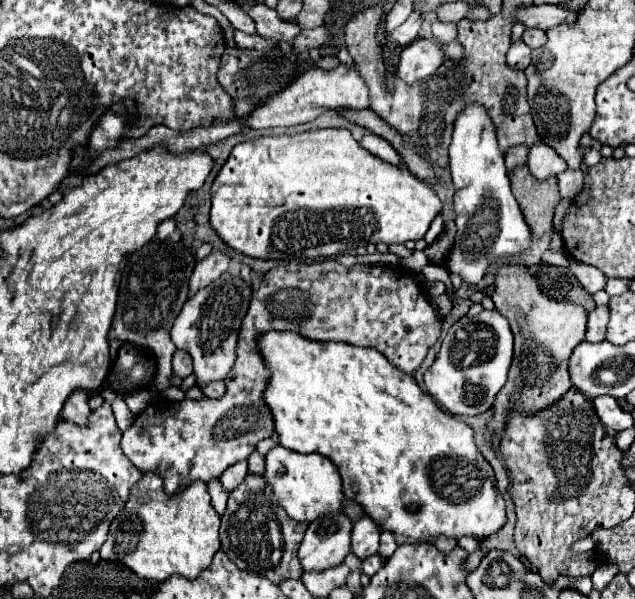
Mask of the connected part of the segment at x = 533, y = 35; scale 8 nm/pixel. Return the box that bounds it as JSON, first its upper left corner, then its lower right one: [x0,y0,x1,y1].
[522,29,548,49]

